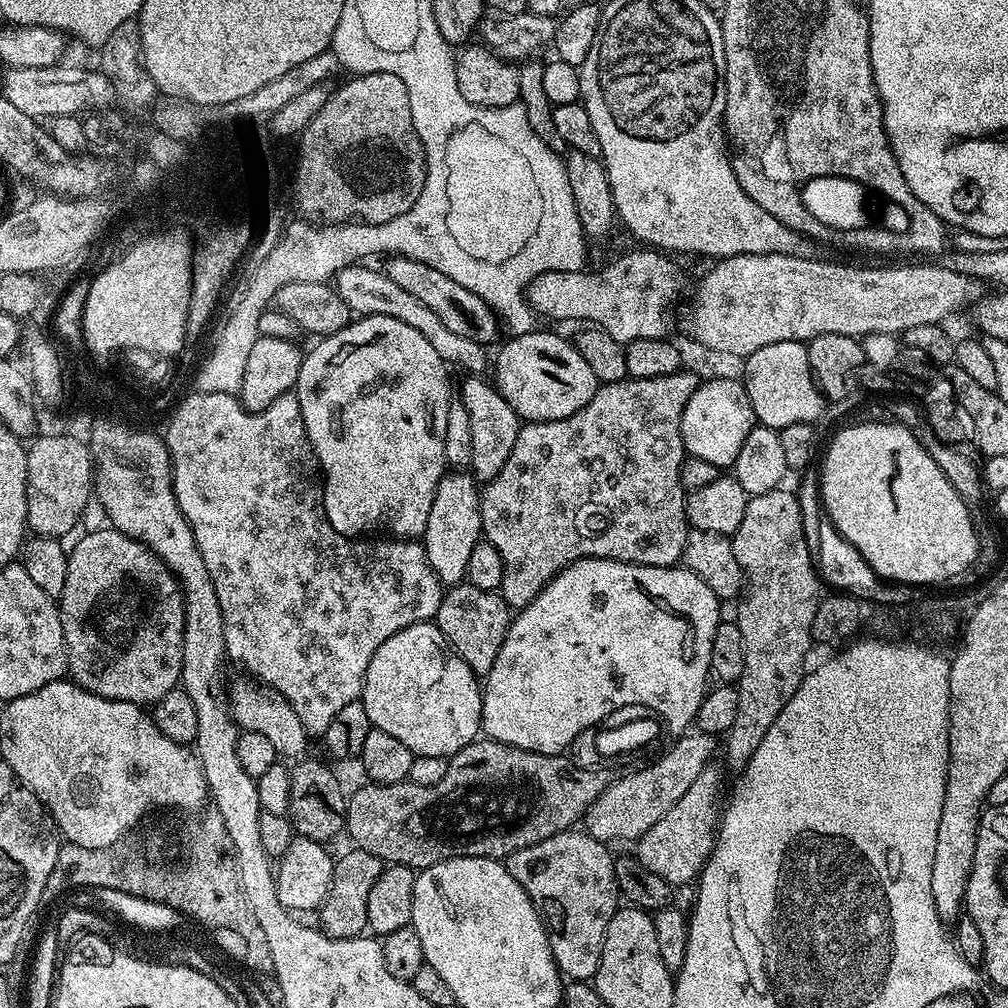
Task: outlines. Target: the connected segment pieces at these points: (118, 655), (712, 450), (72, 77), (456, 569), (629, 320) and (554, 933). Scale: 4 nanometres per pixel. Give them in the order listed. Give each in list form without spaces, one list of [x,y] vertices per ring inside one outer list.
[[[103,526],[97,532],[88,532],[76,545],[71,545],[68,553],[68,573],[66,586],[58,597],[60,621],[64,631],[64,641],[68,644],[68,672],[71,679],[87,692],[107,700],[125,700],[141,706],[155,706],[166,694],[180,684],[182,654],[184,653],[184,591],[181,590],[176,576],[142,542],[116,531],[111,526]]]
[[[739,379],[707,380],[694,390],[686,410],[682,414],[682,438],[684,451],[688,456],[697,456],[706,462],[714,462],[722,470],[733,467],[742,444],[752,428],[758,424],[754,410],[750,406],[748,391]]]
[[[28,66],[26,68],[8,68],[5,71],[2,94],[22,114],[37,118],[53,116],[80,116],[93,110],[104,110],[111,100],[117,99],[116,87],[99,70],[91,72],[88,68],[63,68],[57,66]]]
[[[449,471],[438,482],[438,490],[430,506],[430,518],[426,518],[426,530],[422,537],[426,558],[441,584],[451,586],[465,579],[470,550],[474,550],[481,538],[480,488],[477,481],[471,471]]]
[[[648,246],[637,247],[637,252],[624,252],[612,260],[601,272],[547,272],[538,274],[528,283],[526,299],[537,317],[548,320],[584,320],[589,325],[604,328],[619,344],[629,344],[638,338],[665,338],[672,328],[672,311],[684,292],[684,272],[671,255]]]
[[[569,830],[550,838],[542,838],[542,842],[534,842],[534,846],[526,846],[503,861],[506,870],[510,870],[522,890],[526,890],[544,927],[548,929],[550,950],[561,977],[572,982],[588,982],[595,977],[598,962],[602,962],[602,942],[606,938],[606,926],[610,926],[610,918],[614,918],[618,907],[616,861],[613,853],[608,853],[608,848],[605,841],[596,840],[583,830]]]

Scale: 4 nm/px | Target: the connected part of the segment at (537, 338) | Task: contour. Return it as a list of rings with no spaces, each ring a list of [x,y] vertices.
[[[540,331],[508,338],[504,345],[499,345],[500,353],[494,356],[494,387],[524,422],[561,420],[572,416],[594,398],[598,387],[594,370],[590,370],[586,358],[582,358],[571,339],[563,340],[552,332]]]

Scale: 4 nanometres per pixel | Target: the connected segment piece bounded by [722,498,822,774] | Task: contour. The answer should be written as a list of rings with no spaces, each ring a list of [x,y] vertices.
[[[752,498],[749,499],[746,506],[746,514],[742,514],[742,526],[738,526],[738,530],[732,533],[730,539],[732,541],[732,549],[738,558],[738,566],[744,572],[746,581],[746,595],[739,601],[740,605],[736,608],[736,616],[734,623],[738,626],[738,630],[742,630],[742,646],[746,650],[746,666],[742,666],[742,674],[738,681],[740,693],[738,694],[738,718],[734,718],[734,726],[730,726],[730,730],[726,734],[725,742],[722,748],[728,751],[728,764],[733,768],[736,774],[744,771],[745,766],[750,762],[750,758],[754,754],[754,750],[758,750],[758,742],[762,742],[762,738],[766,738],[766,730],[770,730],[770,726],[774,726],[774,718],[778,718],[778,714],[782,714],[782,706],[786,706],[786,702],[790,702],[790,698],[794,698],[794,690],[798,690],[798,686],[804,680],[806,675],[806,667],[804,663],[808,660],[808,651],[814,648],[812,639],[812,627],[814,626],[814,610],[820,604],[822,591],[822,581],[817,573],[816,565],[812,562],[812,555],[806,546],[806,534],[802,526],[802,510],[800,509],[799,499],[792,500],[768,500],[772,498]]]

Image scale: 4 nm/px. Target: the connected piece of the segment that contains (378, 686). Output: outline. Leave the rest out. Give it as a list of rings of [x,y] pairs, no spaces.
[[[435,622],[406,626],[402,630],[398,630],[398,634],[386,638],[386,642],[382,642],[382,646],[378,646],[378,650],[374,650],[374,658],[370,658],[370,666],[364,675],[362,702],[366,706],[366,718],[370,718],[372,727],[392,735],[393,738],[398,738],[398,742],[402,742],[402,746],[410,749],[413,756],[434,754],[435,756],[446,756],[450,758],[458,750],[462,750],[465,746],[471,744],[482,732],[480,727],[480,711],[482,710],[481,681],[478,679],[476,673],[470,670],[470,666],[466,666],[466,662],[462,657],[448,644],[448,639],[444,637],[442,630]]]

